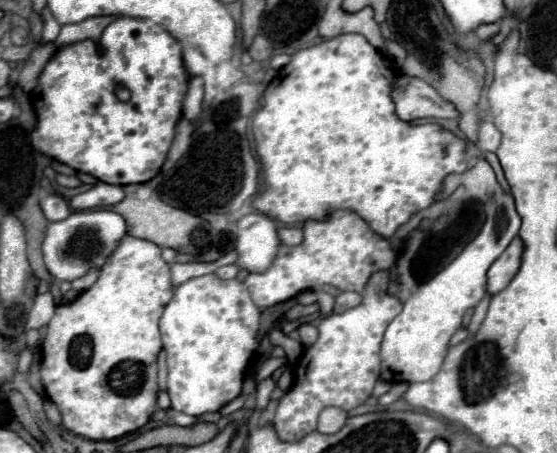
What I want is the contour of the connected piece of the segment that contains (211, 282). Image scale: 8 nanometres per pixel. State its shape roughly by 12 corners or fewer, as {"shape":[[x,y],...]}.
{"shape":[[217,274],[175,288],[159,328],[171,408],[241,394],[261,310]]}

